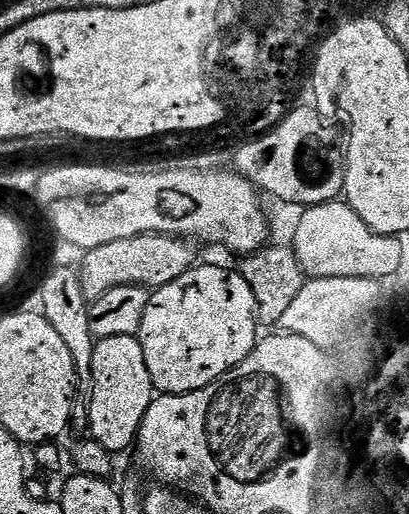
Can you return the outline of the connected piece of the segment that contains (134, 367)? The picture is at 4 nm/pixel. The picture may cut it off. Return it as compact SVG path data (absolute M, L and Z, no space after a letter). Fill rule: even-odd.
M117 336L95 341L91 367L91 400L87 404L90 439L101 442L113 454L138 441L139 427L157 393L138 336ZM131 444L131 445L130 445Z

